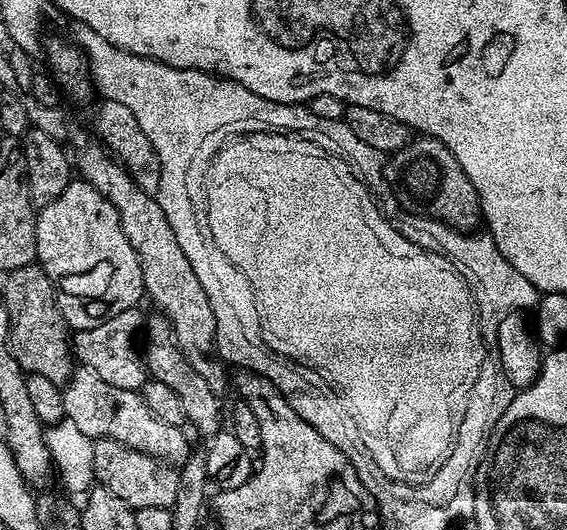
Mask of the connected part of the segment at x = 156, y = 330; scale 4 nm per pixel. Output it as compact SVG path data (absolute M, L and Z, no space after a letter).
M152 314L145 320L145 340L141 348L143 363L147 366L147 375L157 382L165 382L165 386L170 386L177 393L177 398L181 398L181 407L185 410L185 418L190 427L195 427L203 435L203 438L210 438L218 434L221 430L219 424L219 400L220 397L213 390L209 390L209 382L189 366L189 358L181 354L181 350L175 345L171 335L171 324L165 317Z

